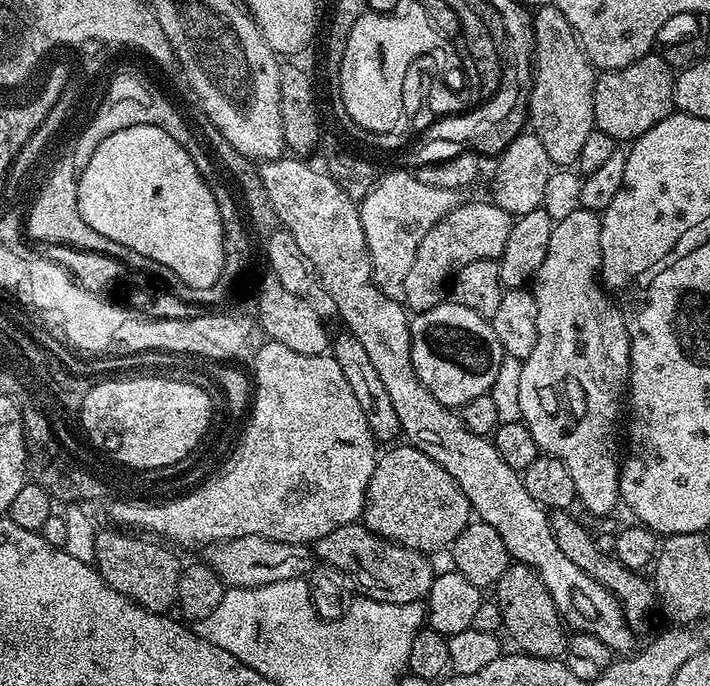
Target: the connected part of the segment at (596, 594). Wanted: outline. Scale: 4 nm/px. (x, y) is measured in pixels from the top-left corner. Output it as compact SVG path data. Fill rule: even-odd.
M300 158L266 160L259 165L258 171L262 186L269 196L270 206L276 212L277 221L284 230L294 236L301 253L310 258L318 278L330 297L334 298L337 307L336 316L348 323L345 324L347 331L352 332L358 338L358 342L362 342L366 354L370 354L370 362L374 362L374 370L378 370L378 378L382 378L386 391L390 394L390 403L398 414L403 439L408 439L405 441L411 447L422 450L422 454L434 458L434 462L438 462L438 466L442 466L442 470L446 470L446 474L450 474L450 478L458 482L462 494L466 494L471 511L475 515L477 512L480 515L477 517L483 523L498 530L502 542L506 542L506 550L513 561L530 566L539 574L546 590L550 590L550 598L554 598L554 606L572 632L585 632L594 634L594 638L602 638L602 642L606 642L606 646L610 646L613 653L631 653L634 629L626 622L620 603L601 584L594 582L594 578L590 578L586 570L578 570L578 566L574 566L574 562L570 562L570 558L562 554L552 533L549 513L536 504L534 498L530 498L530 494L526 494L523 475L510 470L510 466L502 462L502 457L498 455L498 450L492 445L491 439L471 432L463 419L453 409L438 402L438 398L434 398L434 394L430 394L430 390L426 390L424 383L416 376L412 361L409 313L399 299L387 296L375 282L372 275L372 259L368 253L366 234L362 230L357 201L349 198L327 171L320 169L319 172Z

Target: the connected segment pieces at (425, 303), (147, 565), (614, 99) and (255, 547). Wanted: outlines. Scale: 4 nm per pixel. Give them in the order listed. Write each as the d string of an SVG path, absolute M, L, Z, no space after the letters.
M476 200L473 204L461 202L428 231L426 238L422 238L418 254L414 254L414 266L410 266L402 289L402 300L409 313L425 312L445 303L446 285L462 266L479 260L499 261L502 250L506 250L506 238L510 238L514 217L497 204L484 200Z
M114 530L118 532L97 531L94 538L94 556L96 561L95 568L100 571L100 577L103 578L113 588L118 590L126 598L130 598L135 604L140 604L150 612L161 614L169 611L168 607L176 604L176 595L178 594L178 578L182 567L182 560L179 560L174 553L163 543L151 544L148 540L139 540L136 536L127 536L127 531Z
M658 54L638 58L625 68L601 71L594 86L595 131L610 134L618 142L637 140L650 126L658 126L666 117L673 115L672 91L676 81L674 70Z
M244 535L242 538L221 541L213 545L207 552L207 563L222 578L227 587L236 588L257 588L262 585L270 585L271 582L282 582L282 580L292 580L310 576L310 572L316 567L315 553L306 544L284 543L274 539L262 538L261 535Z

